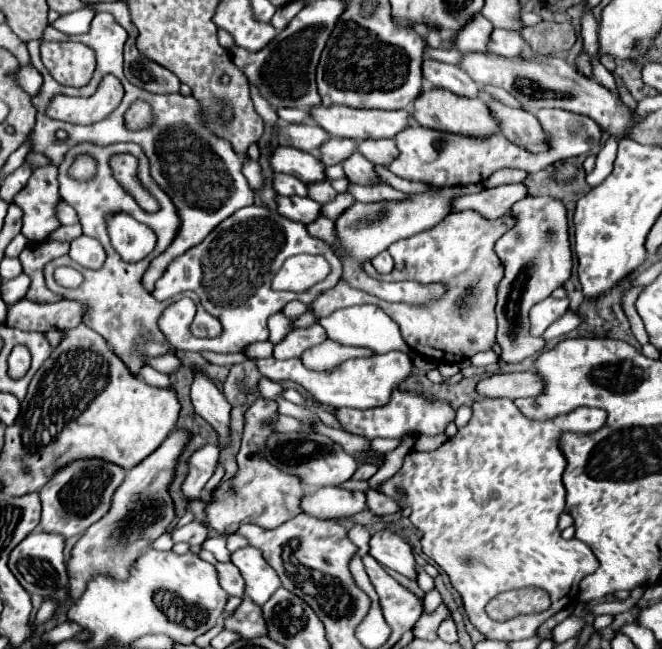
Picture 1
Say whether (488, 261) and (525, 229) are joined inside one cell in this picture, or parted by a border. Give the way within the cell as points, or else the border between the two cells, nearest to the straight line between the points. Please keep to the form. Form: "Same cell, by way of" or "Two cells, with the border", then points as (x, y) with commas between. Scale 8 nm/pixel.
Two cells, with the border (496, 315), (498, 286), (504, 277), (504, 265), (496, 254), (495, 245), (507, 231), (510, 231), (516, 225), (517, 218), (513, 212), (510, 212)

